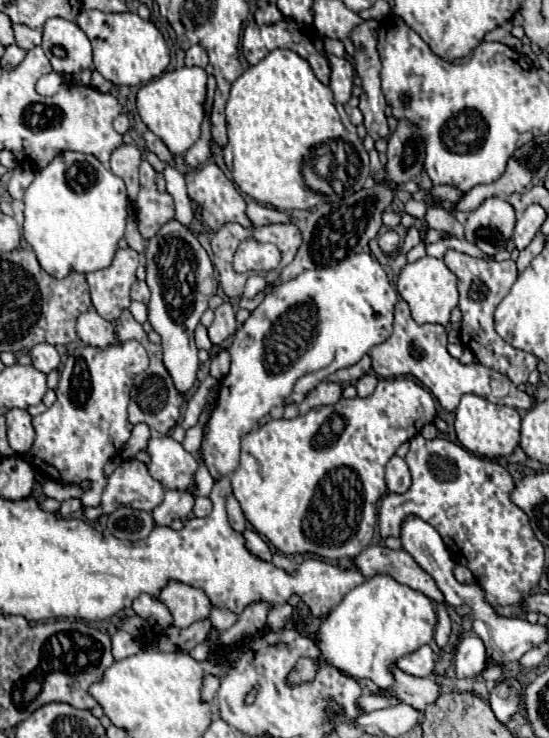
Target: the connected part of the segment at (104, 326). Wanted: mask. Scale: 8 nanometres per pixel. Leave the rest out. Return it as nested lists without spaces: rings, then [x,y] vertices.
[[[93,308],[79,316],[77,334],[83,344],[93,344],[95,348],[107,348],[109,344],[117,342],[113,324],[103,320]]]

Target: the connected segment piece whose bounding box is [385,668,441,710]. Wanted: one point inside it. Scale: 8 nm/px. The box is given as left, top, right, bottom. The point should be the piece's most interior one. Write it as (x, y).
(418, 692)

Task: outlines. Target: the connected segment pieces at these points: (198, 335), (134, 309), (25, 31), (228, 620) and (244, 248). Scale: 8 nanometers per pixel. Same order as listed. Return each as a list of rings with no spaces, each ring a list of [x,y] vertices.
[[[197,324],[197,328],[195,328],[195,344],[197,344],[197,348],[205,348],[205,350],[211,350],[211,346],[213,346],[207,336],[207,328],[203,324]]]
[[[131,302],[129,312],[133,314],[133,318],[135,318],[139,324],[145,324],[147,318],[149,318],[149,308],[147,308],[147,304],[143,304],[143,302]]]
[[[15,24],[13,32],[15,32],[17,46],[21,46],[23,50],[31,50],[31,48],[35,48],[35,46],[41,44],[41,30],[31,30],[27,26]]]
[[[215,608],[211,610],[211,624],[219,630],[227,630],[235,623],[235,615],[229,610],[221,610],[221,608]]]
[[[247,238],[239,244],[233,256],[235,272],[267,272],[279,266],[281,252],[273,244],[263,244],[259,240]]]

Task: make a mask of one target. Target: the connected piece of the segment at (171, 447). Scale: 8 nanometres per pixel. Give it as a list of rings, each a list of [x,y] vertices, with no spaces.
[[[151,438],[147,452],[151,456],[149,472],[155,480],[165,484],[169,490],[193,492],[195,472],[199,462],[193,454],[185,452],[179,442],[173,438]]]

